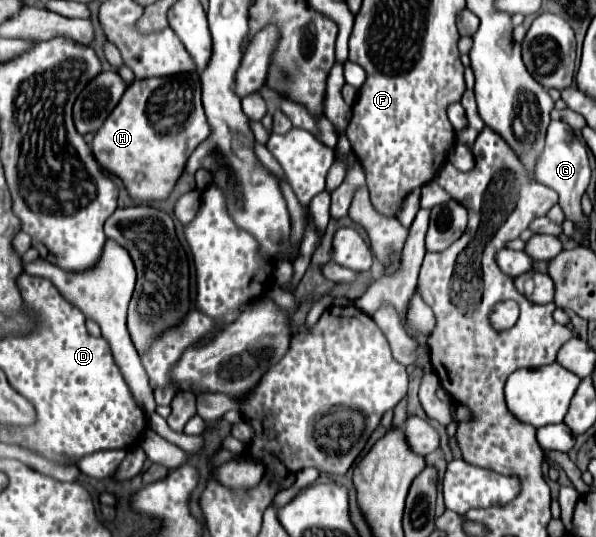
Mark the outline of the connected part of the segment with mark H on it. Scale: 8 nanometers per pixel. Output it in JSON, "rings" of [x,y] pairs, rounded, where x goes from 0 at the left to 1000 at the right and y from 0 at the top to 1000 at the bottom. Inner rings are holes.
{"rings":[[[331,130],[314,138],[290,142],[263,142],[243,149],[223,149],[210,168],[203,190],[163,242],[153,279],[163,302],[180,313],[190,328],[203,331],[216,354],[216,361],[237,376],[277,372],[290,354],[297,331],[307,324],[307,309],[317,287],[354,250],[354,235],[344,220],[337,197],[337,142]]]}

